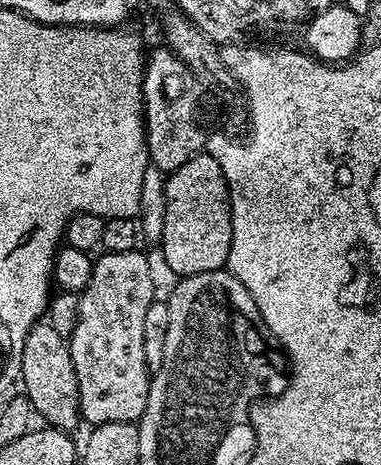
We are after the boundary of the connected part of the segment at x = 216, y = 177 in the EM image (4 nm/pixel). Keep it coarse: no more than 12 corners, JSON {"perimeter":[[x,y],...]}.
{"perimeter":[[204,150],[165,177],[175,277],[221,272],[230,188]]}

